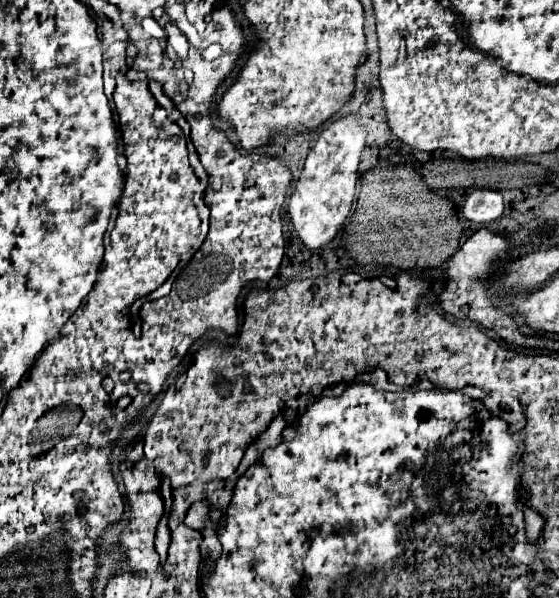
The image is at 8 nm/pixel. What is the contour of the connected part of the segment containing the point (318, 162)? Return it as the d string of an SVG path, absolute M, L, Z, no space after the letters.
M345 115L333 121L309 151L303 173L289 201L291 221L307 247L319 249L329 243L349 217L357 191L357 167L365 145L367 133L361 125L359 115Z

